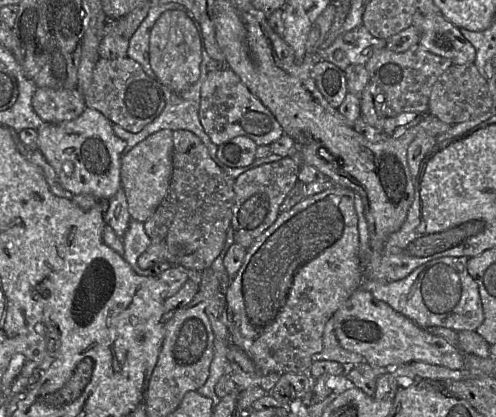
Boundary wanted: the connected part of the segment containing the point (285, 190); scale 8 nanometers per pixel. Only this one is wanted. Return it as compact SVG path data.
M295 157L282 159L254 167L237 177L234 182L235 200L231 226L234 241L245 249L268 229L280 213L280 205L298 181L301 162Z

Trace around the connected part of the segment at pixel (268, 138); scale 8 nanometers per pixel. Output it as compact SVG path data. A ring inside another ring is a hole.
M228 67L221 71L208 72L201 88L199 119L204 131L216 146L238 136L250 138L257 146L270 145L284 134L272 112Z

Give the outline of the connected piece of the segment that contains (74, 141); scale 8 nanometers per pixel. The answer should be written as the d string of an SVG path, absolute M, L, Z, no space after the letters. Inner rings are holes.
M86 108L75 120L61 123L42 121L38 131L38 149L54 168L62 188L73 194L88 194L109 201L121 188L121 159L126 142L115 135L113 123L95 109Z

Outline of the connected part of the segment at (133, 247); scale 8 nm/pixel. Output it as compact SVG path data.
M131 218L128 229L122 238L122 242L124 245L123 258L130 264L132 269L139 275L145 275L145 276L159 275L160 273L171 268L172 266L176 266L176 265L171 265L171 263L167 263L167 262L159 262L155 264L153 267L147 268L147 269L141 269L138 267L137 260L139 256L145 252L145 250L149 247L151 243L151 240L149 236L147 235L144 228L144 224L142 222L136 221Z

